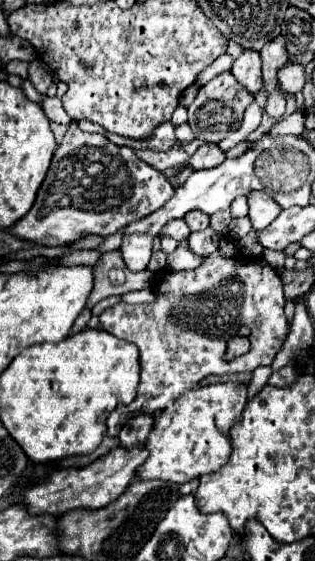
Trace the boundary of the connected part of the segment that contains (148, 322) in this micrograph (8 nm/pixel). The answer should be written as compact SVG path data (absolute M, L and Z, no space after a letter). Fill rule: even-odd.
M217 249L215 253L203 257L203 263L193 271L157 271L153 291L153 303L117 303L99 315L105 331L135 343L141 353L137 397L129 405L119 405L107 419L107 433L111 437L119 435L131 415L153 413L169 407L179 395L197 387L197 383L211 373L225 375L253 371L259 365L271 365L289 335L289 323L283 313L283 281L261 257L247 259L241 253L229 257ZM243 327L249 329L249 353L225 361L227 341Z

